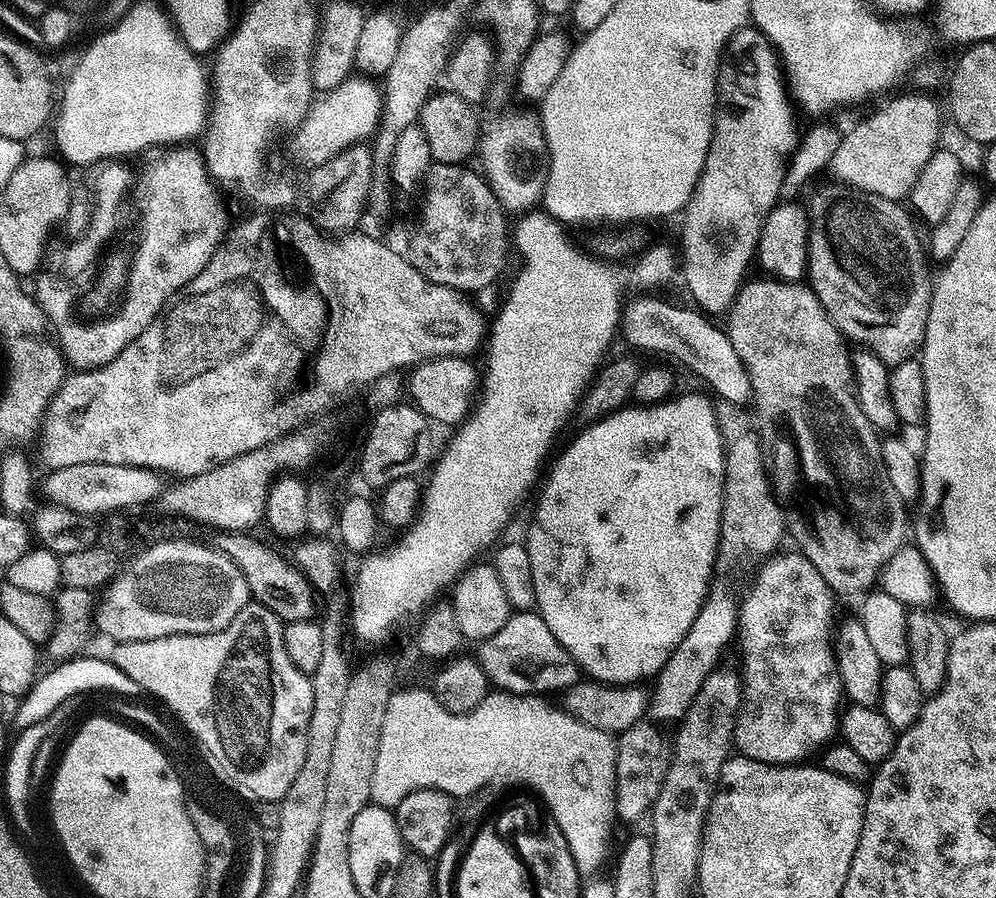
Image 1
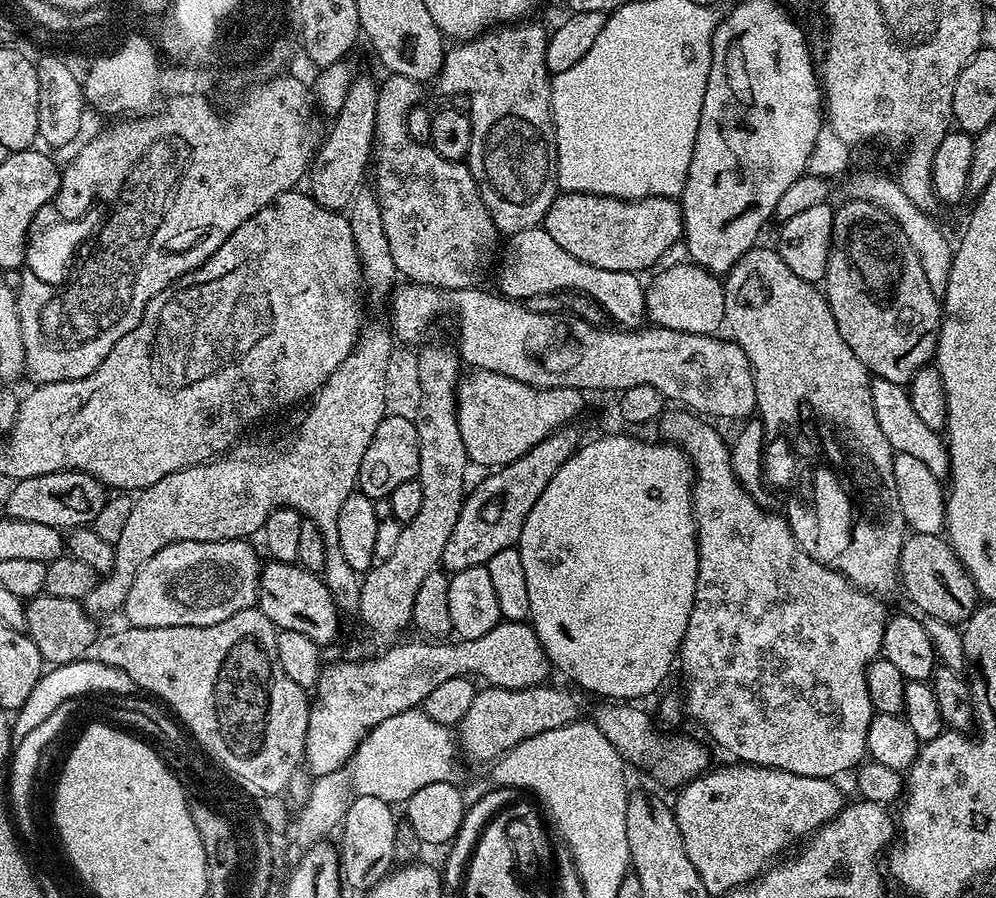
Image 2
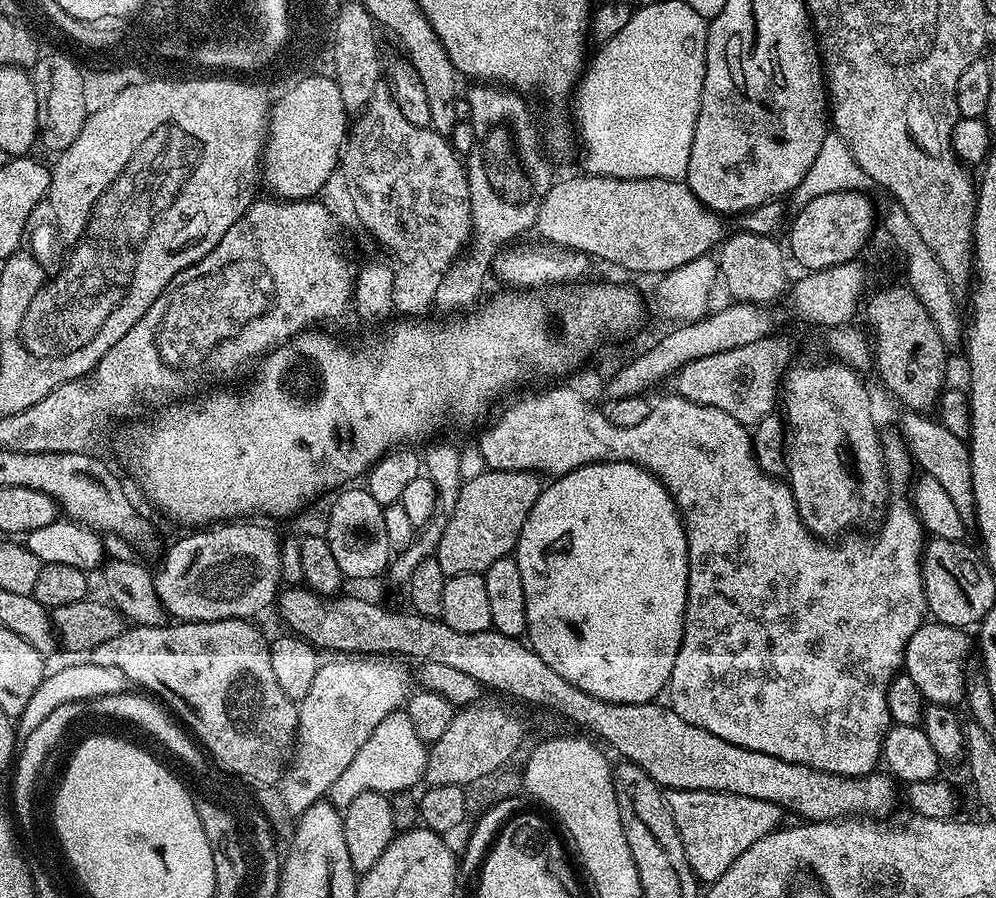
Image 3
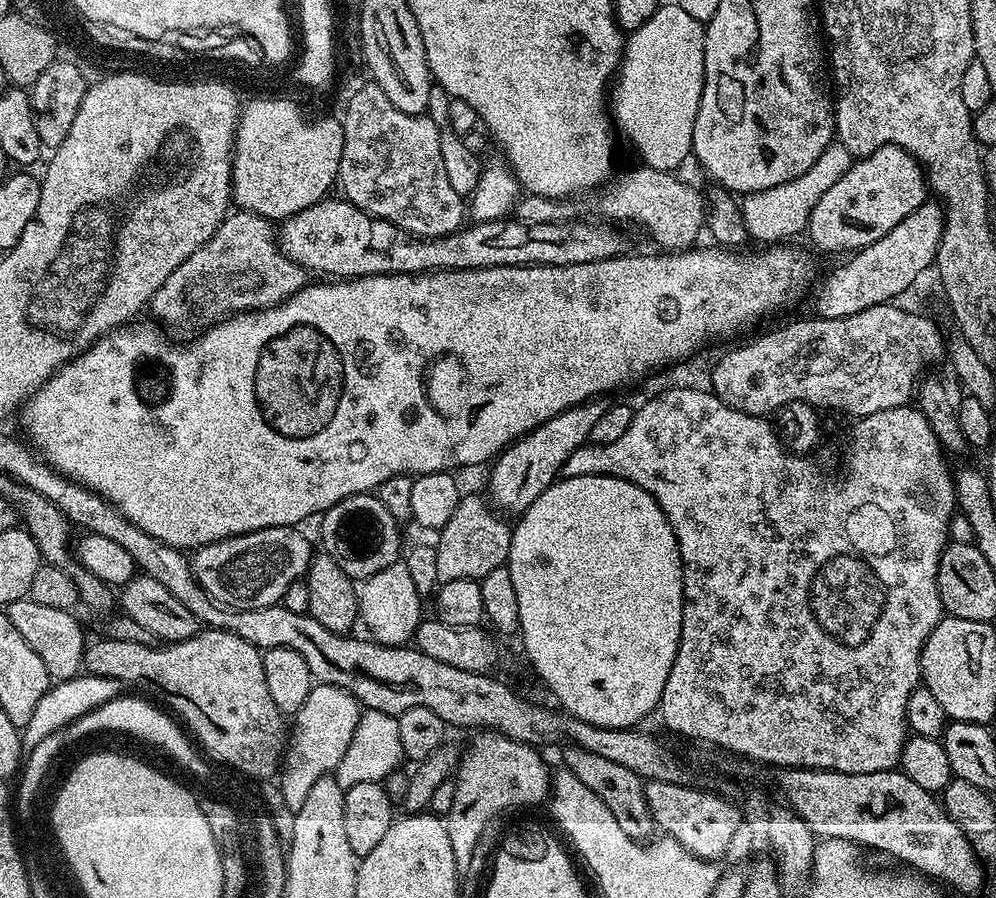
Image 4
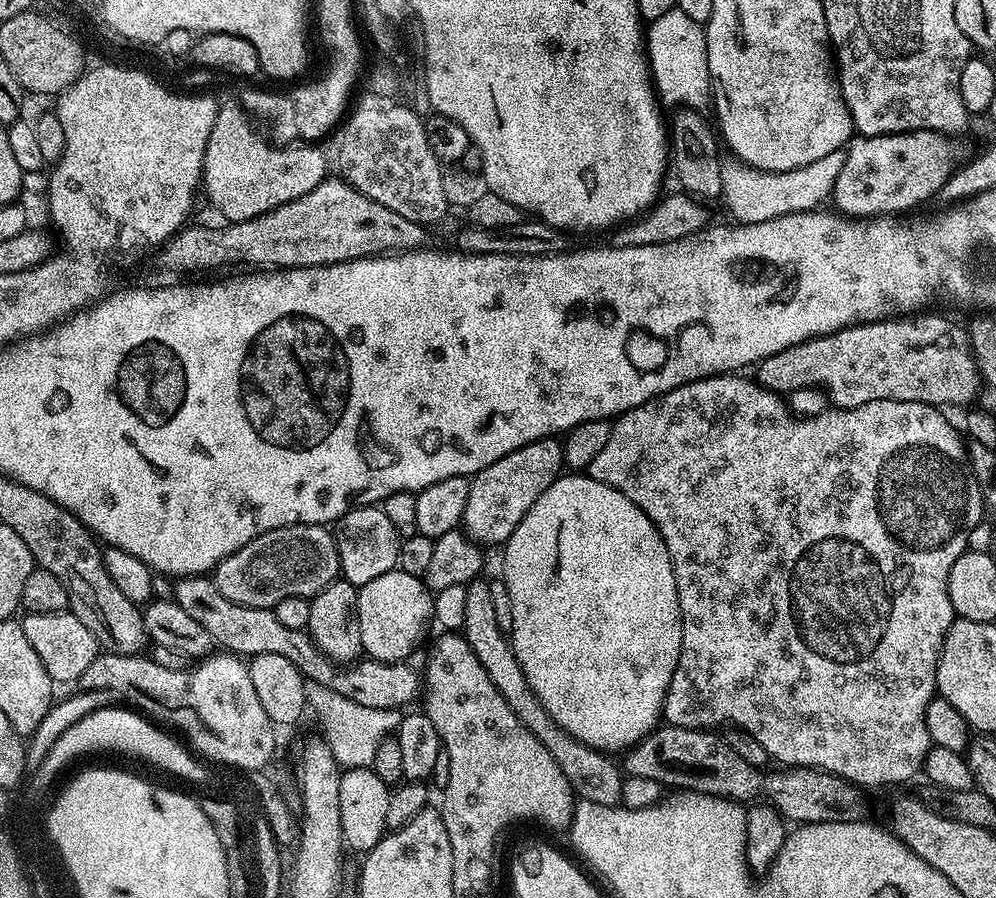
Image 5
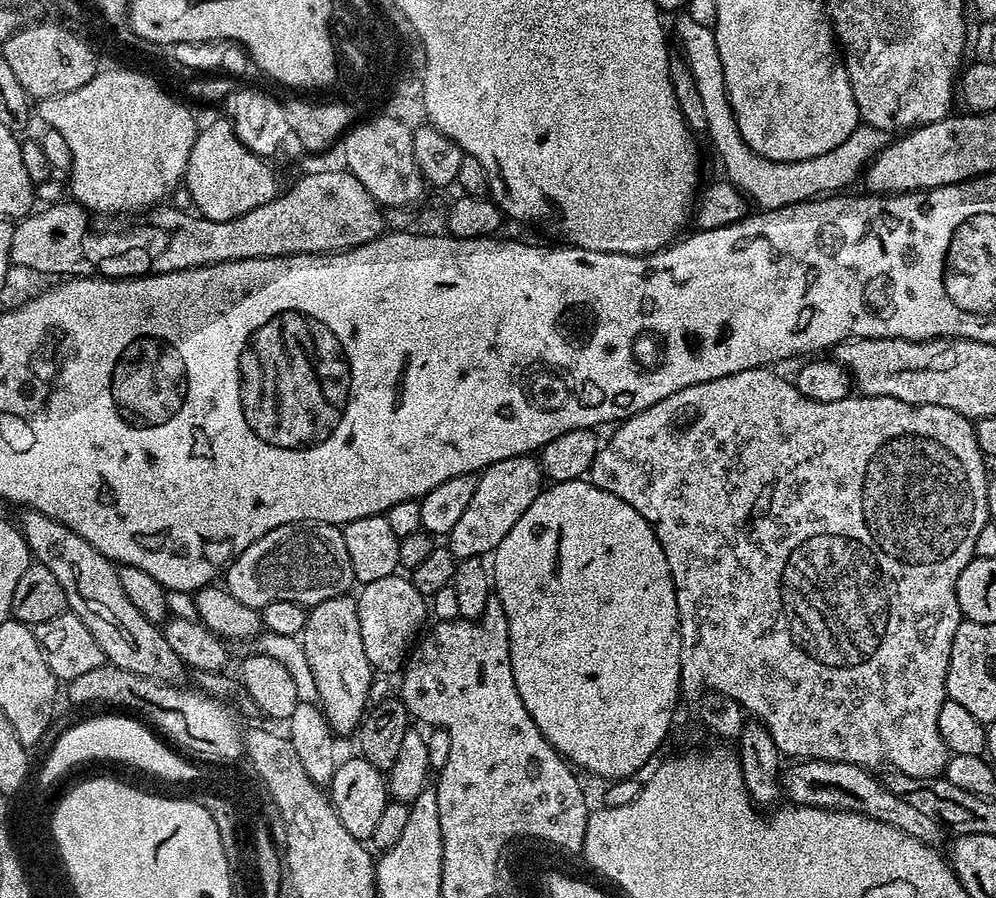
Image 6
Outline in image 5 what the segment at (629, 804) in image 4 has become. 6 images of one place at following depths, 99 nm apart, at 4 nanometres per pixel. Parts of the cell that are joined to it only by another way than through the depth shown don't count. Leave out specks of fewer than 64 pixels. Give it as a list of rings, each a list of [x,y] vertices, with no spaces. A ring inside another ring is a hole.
[[[477,578],[466,587],[466,622],[462,635],[468,640],[502,698],[506,698],[506,706],[514,710],[518,722],[522,722],[522,726],[526,726],[526,730],[530,730],[530,734],[534,734],[534,738],[538,738],[538,742],[542,742],[542,746],[550,750],[550,758],[554,758],[554,762],[558,762],[558,770],[566,774],[573,793],[580,800],[619,805],[625,777],[621,765],[617,761],[615,764],[611,755],[586,746],[581,740],[562,730],[562,726],[554,722],[546,706],[542,706],[538,694],[534,694],[534,690],[526,682],[526,674],[522,674],[522,666],[514,654],[509,637],[498,624],[492,585],[487,579],[484,581],[484,578]]]

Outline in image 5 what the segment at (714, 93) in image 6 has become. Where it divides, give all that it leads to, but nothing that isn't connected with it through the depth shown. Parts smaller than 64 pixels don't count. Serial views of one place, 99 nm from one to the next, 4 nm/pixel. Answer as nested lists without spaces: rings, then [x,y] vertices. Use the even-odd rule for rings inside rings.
[[[677,7],[647,25],[648,66],[661,105],[696,106],[701,103],[699,100],[709,99],[708,51],[704,29],[705,25],[694,22],[694,18],[682,14],[682,10]],[[844,152],[826,154],[810,166],[795,168],[789,172],[763,172],[751,169],[752,188],[736,188],[732,192],[732,216],[737,224],[757,224],[772,218],[782,218],[791,212],[811,212],[819,209],[823,200],[827,201],[832,194],[832,184],[842,170]]]

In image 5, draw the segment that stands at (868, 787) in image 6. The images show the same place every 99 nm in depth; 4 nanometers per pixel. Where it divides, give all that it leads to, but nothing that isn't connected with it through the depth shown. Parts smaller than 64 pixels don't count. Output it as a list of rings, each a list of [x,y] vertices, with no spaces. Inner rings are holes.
[[[778,768],[763,778],[763,792],[767,801],[785,821],[794,824],[821,824],[832,821],[858,821],[865,817],[866,806],[861,789],[838,775],[817,768]]]

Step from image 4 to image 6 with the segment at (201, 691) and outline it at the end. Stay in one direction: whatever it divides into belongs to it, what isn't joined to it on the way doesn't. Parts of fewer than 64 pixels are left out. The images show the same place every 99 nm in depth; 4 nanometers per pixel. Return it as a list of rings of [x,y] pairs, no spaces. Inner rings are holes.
[[[107,662],[102,666],[94,666],[94,670],[86,674],[78,674],[78,678],[67,681],[66,688],[68,700],[72,704],[109,704],[112,707],[109,709],[139,714],[165,741],[171,742],[185,753],[196,748],[219,755],[226,762],[241,759],[242,728],[236,725],[237,713],[219,699],[209,698],[195,691],[179,692],[179,687],[130,674],[130,670],[122,670]]]

